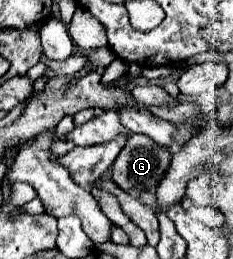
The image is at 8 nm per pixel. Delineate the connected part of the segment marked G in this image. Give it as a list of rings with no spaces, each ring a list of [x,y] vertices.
[[[138,135],[138,141],[126,141],[124,149],[112,163],[112,181],[126,193],[138,197],[142,191],[158,187],[170,167],[170,151],[156,145],[146,135]]]

